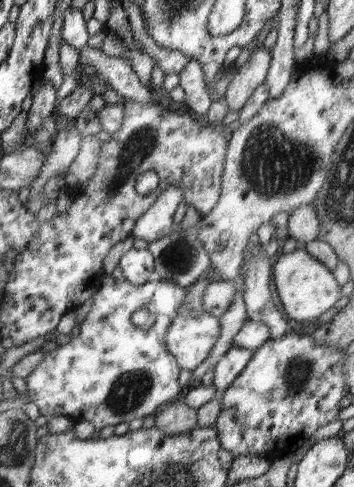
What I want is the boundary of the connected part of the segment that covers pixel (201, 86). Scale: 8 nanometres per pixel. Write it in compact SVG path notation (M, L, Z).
M190 56L185 70L179 74L180 86L183 87L187 97L184 99L184 107L192 112L207 113L211 107L213 95L204 77L203 69L199 60Z

